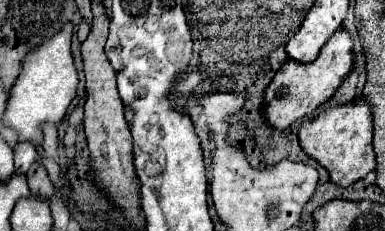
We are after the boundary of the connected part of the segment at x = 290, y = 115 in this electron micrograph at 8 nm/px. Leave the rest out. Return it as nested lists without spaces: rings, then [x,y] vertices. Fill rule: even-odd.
[[[340,28],[322,46],[320,56],[314,62],[310,62],[310,64],[298,64],[296,60],[288,60],[276,72],[276,76],[272,78],[270,86],[264,92],[264,110],[266,110],[268,122],[274,128],[284,130],[284,128],[292,126],[296,120],[300,120],[302,116],[314,112],[326,100],[330,100],[332,94],[338,90],[338,86],[348,76],[348,72],[352,70],[352,64],[354,64],[352,46],[354,46],[352,34],[348,30],[344,30],[344,28]]]

